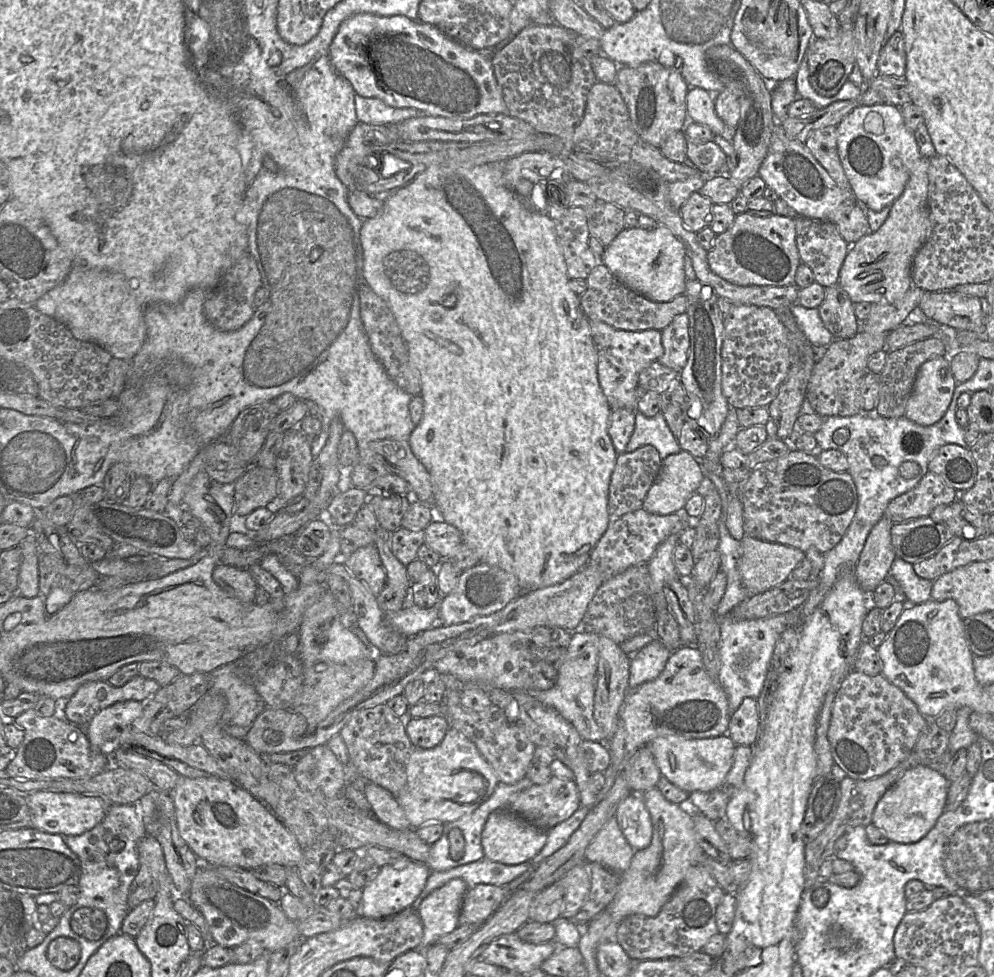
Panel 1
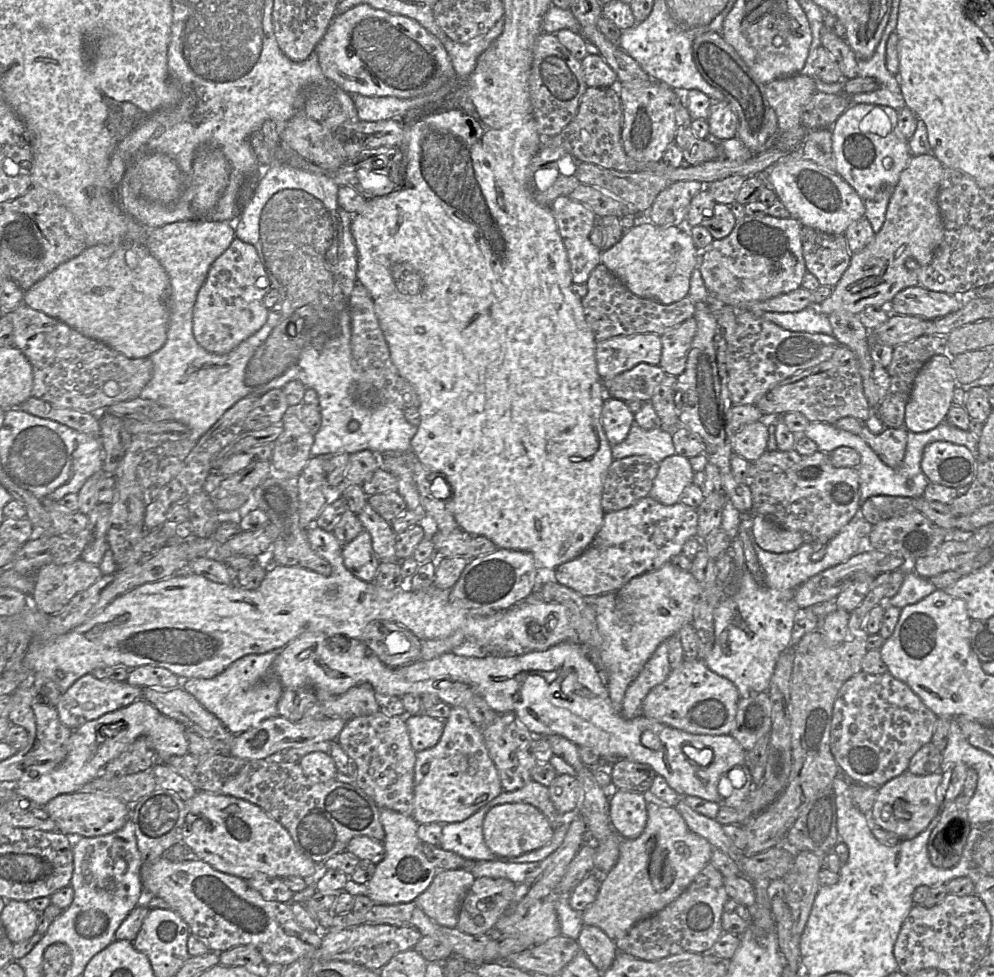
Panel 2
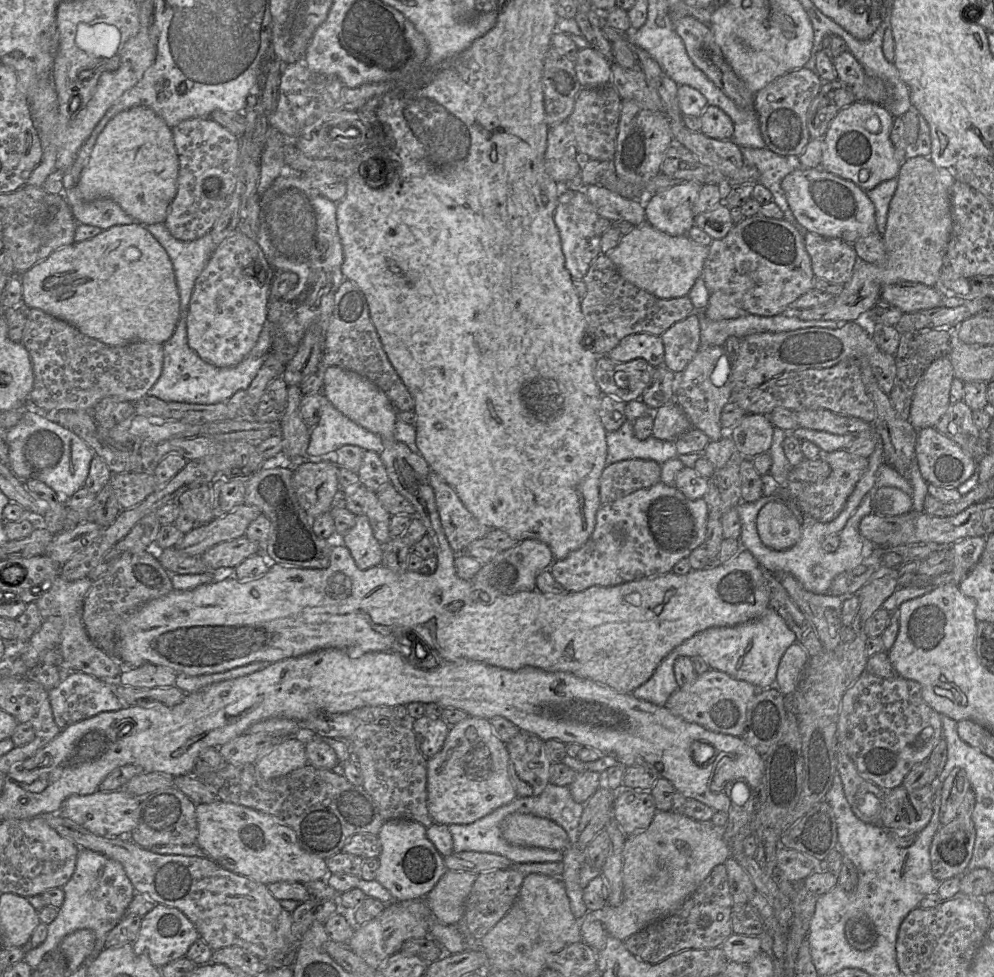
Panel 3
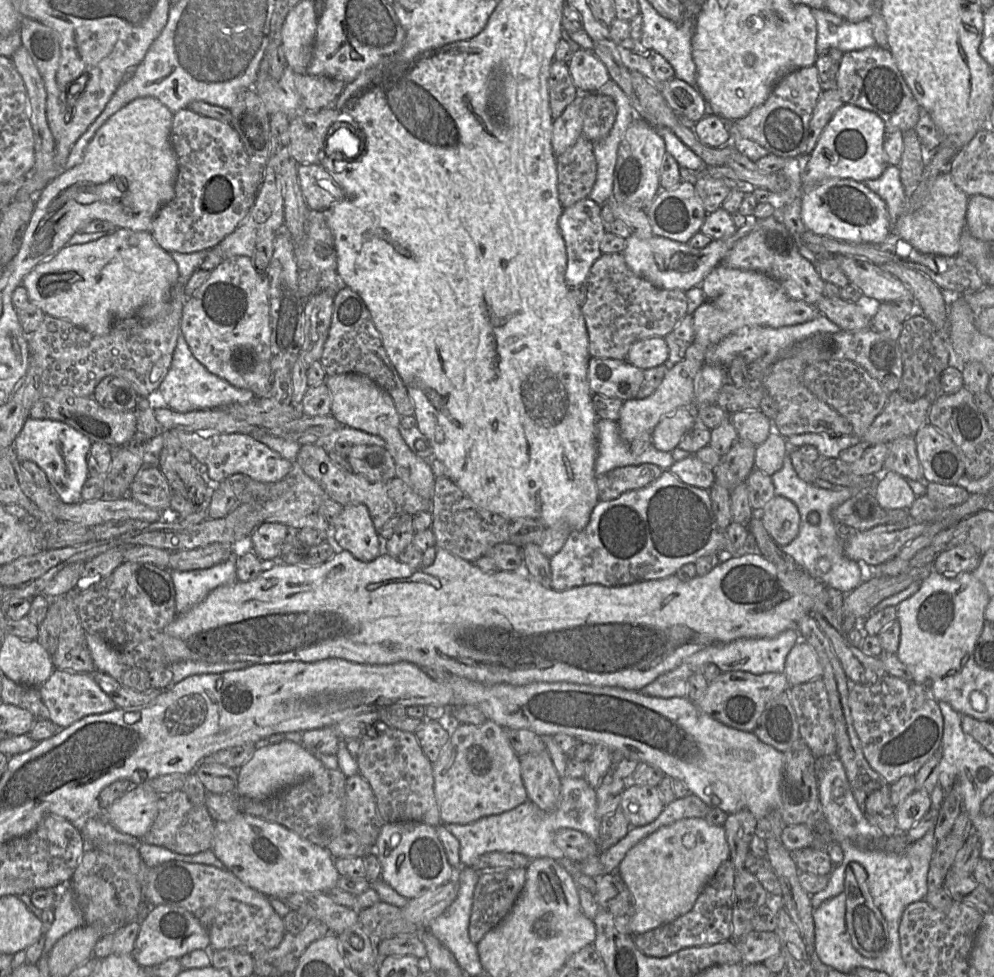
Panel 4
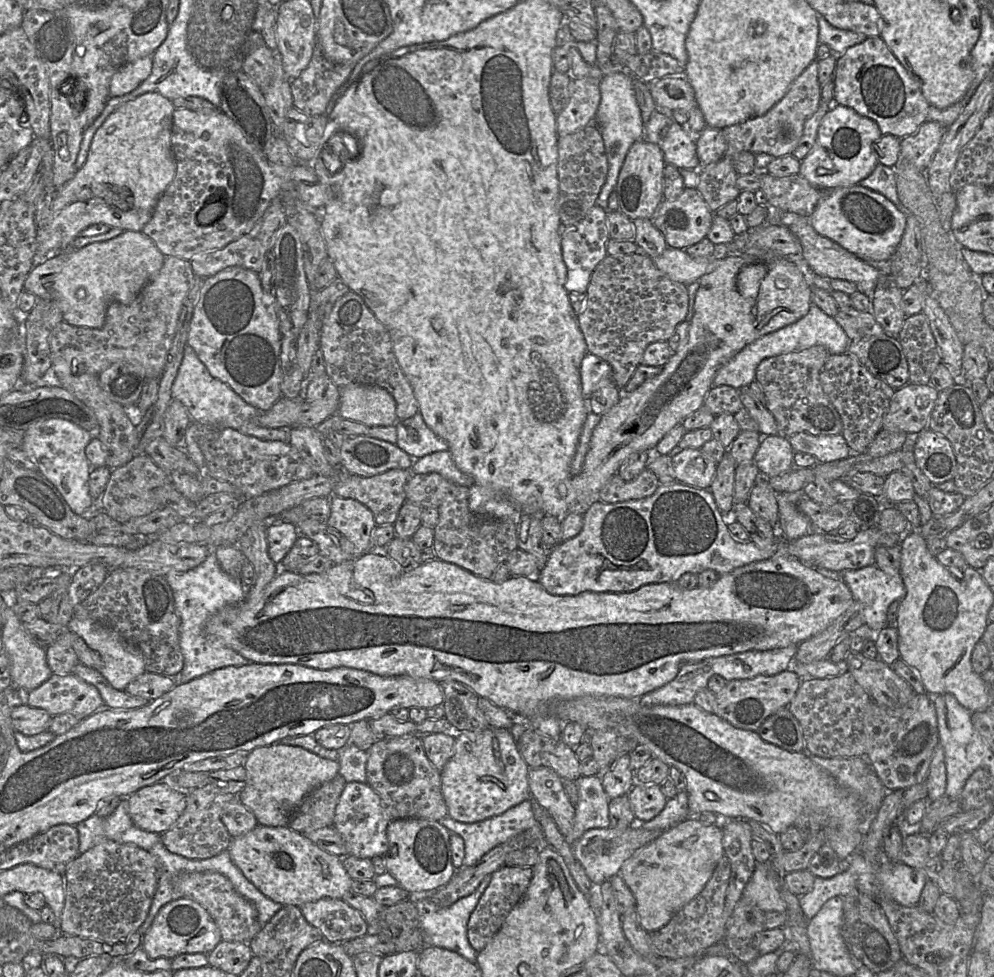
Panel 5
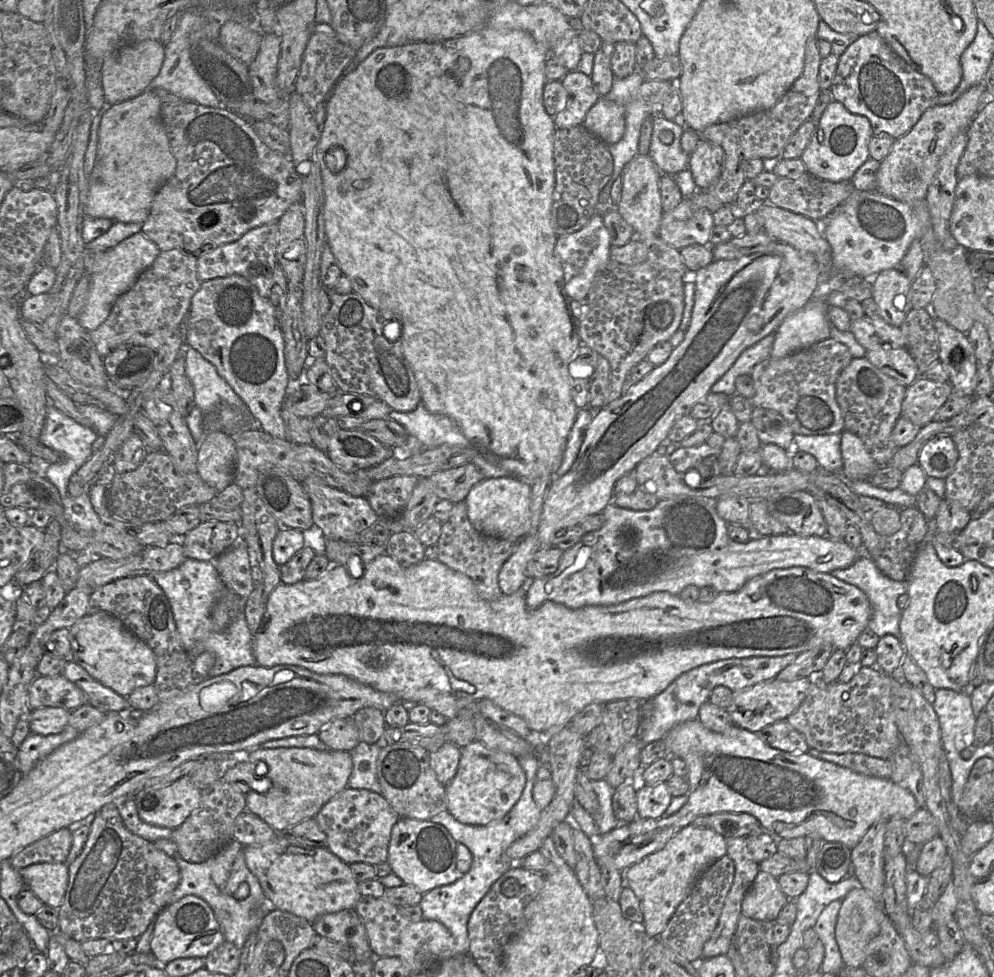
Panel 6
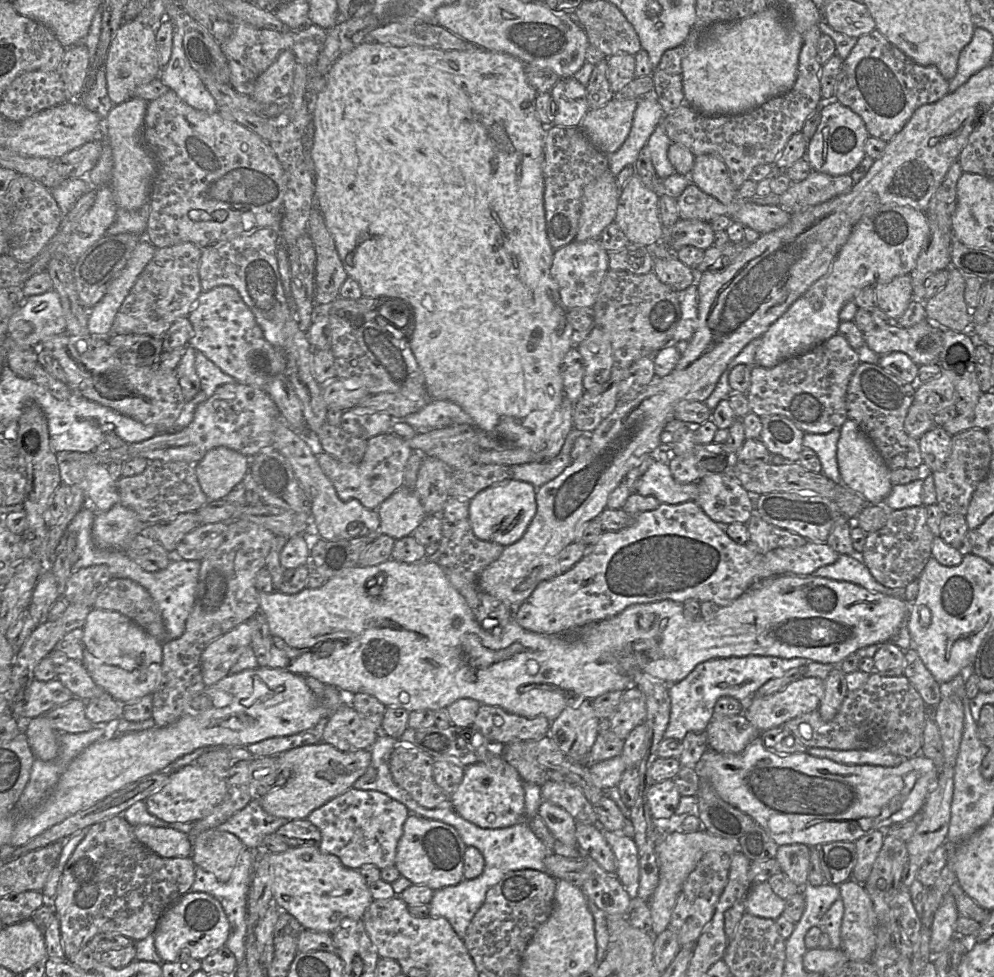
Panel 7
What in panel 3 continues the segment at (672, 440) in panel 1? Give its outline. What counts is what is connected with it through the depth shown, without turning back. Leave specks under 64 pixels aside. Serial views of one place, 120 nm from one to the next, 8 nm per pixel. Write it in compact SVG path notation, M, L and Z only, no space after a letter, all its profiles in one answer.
M626 420L616 431L607 431L606 464L628 459L650 459L660 465L677 457L675 441L659 440L653 435L639 440L634 435L634 422Z

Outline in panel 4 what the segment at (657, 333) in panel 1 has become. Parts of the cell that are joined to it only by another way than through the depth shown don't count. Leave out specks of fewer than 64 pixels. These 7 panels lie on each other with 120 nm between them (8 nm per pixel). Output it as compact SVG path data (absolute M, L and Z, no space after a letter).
M653 336L634 342L626 360L640 369L649 369L668 363L669 349L665 339Z

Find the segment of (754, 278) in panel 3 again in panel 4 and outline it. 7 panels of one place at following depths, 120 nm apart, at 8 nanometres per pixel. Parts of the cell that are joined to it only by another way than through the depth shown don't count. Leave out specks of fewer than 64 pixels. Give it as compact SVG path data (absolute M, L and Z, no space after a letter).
M773 216L756 220L753 229L736 242L719 265L760 272L778 281L793 300L812 306L824 296L824 281L816 268L800 254L797 241L786 226Z

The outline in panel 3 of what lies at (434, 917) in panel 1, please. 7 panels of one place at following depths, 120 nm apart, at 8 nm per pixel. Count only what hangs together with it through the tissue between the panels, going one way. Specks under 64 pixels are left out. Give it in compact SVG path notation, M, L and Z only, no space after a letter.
M448 870L424 897L435 919L446 925L457 924L464 916L465 902L477 874Z

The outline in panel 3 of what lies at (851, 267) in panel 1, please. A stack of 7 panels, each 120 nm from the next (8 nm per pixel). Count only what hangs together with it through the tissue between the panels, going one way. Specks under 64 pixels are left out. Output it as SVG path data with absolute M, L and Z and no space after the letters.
M914 156L901 163L897 179L897 188L889 204L886 230L882 234L886 251L885 261L881 264L872 264L858 259L852 277L845 283L840 295L822 306L786 310L787 312L801 320L855 321L861 313L871 309L880 300L881 288L885 285L913 282L938 287L940 270L952 232L950 191L956 181L954 172L952 169L937 167L929 157Z

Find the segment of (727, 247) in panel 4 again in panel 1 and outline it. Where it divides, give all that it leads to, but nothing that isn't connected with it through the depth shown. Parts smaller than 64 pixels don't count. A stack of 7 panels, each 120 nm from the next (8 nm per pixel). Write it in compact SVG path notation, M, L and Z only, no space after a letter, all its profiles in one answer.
M666 226L626 228L607 246L600 258L610 272L633 291L656 302L669 302L685 291L685 245Z

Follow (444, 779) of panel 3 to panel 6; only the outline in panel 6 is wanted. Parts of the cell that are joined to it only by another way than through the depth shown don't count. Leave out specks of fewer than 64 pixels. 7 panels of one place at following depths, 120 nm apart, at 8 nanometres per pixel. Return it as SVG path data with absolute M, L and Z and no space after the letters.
M480 741L461 748L454 778L446 785L447 810L463 824L486 825L503 818L520 799L526 776L519 760L512 754L491 749Z

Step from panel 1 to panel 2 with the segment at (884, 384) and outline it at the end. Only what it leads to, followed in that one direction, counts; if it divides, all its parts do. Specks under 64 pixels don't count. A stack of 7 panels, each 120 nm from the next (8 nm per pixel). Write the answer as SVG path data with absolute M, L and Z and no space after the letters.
M923 335L905 344L893 347L890 365L886 368L890 376L890 387L880 402L876 413L886 427L904 427L905 409L909 401L915 378L924 364L934 355L947 354L947 335Z

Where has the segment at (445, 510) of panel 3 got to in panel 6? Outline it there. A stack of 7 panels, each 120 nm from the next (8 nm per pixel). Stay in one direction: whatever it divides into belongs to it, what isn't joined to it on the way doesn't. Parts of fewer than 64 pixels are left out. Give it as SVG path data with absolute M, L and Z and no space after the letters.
M464 500L454 503L450 516L440 526L440 535L436 543L437 560L452 570L471 578L480 598L494 601L502 595L498 585L499 571L505 561L513 554L516 546L517 542L478 532L468 520Z

